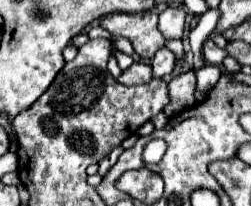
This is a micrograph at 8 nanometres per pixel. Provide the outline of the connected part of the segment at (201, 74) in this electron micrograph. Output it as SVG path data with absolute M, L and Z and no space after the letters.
M206 63L201 69L193 71L197 78L195 98L197 102L200 102L204 98L204 95L210 90L210 87L220 79L220 67Z

